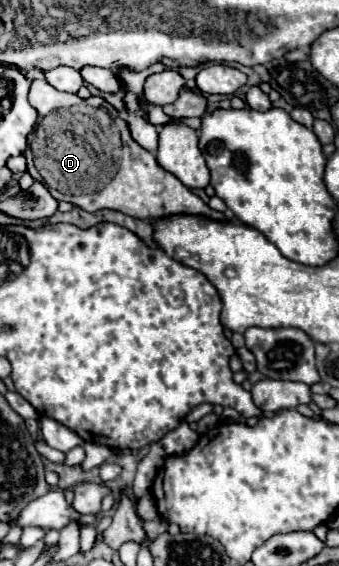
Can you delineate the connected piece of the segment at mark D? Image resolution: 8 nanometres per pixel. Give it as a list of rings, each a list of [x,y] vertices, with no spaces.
[[[83,104],[83,108],[87,108],[87,112],[61,108],[59,112],[51,112],[51,116],[37,120],[33,134],[29,136],[29,147],[24,152],[29,174],[36,181],[45,182],[49,190],[57,190],[51,192],[57,200],[67,200],[87,212],[103,208],[119,210],[139,220],[159,220],[163,216],[175,216],[175,212],[199,212],[199,216],[227,220],[223,212],[211,210],[171,172],[161,168],[155,154],[147,150],[141,152],[133,140],[123,142],[119,132],[111,128],[115,122],[105,110],[87,104]]]

